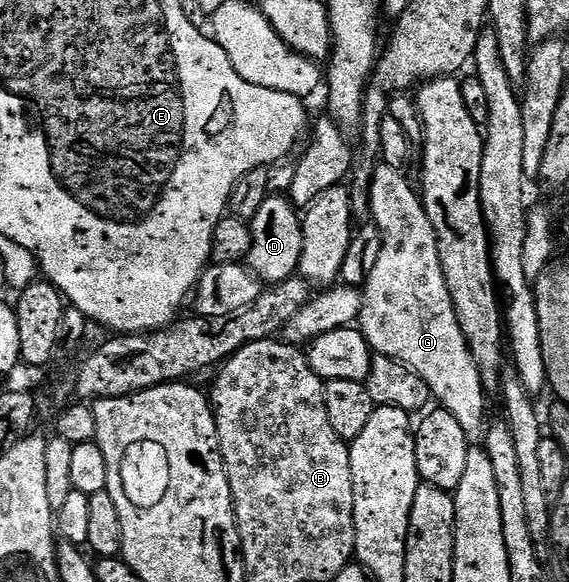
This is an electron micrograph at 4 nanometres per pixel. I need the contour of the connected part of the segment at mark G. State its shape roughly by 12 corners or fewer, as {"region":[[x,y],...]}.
{"region":[[378,164],[380,256],[357,325],[411,366],[467,438],[488,422],[432,220]]}

